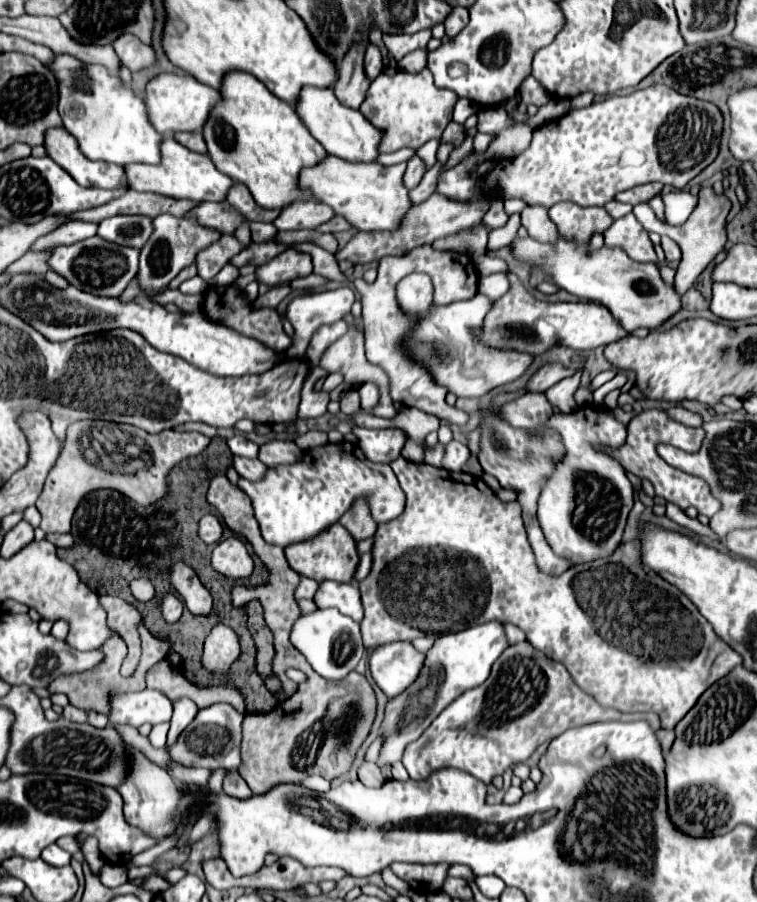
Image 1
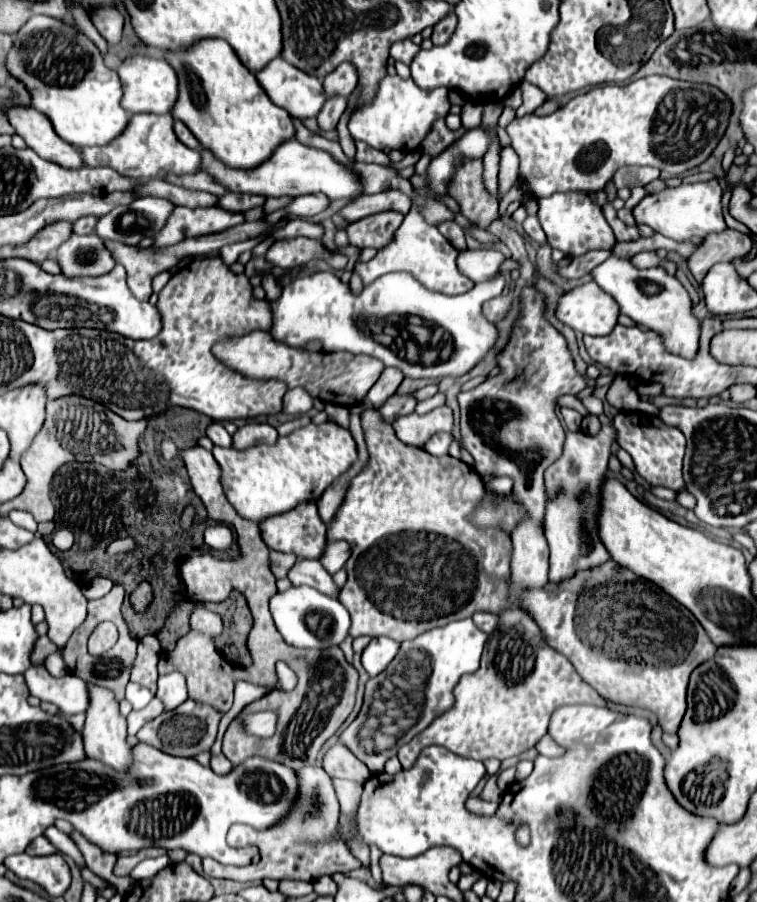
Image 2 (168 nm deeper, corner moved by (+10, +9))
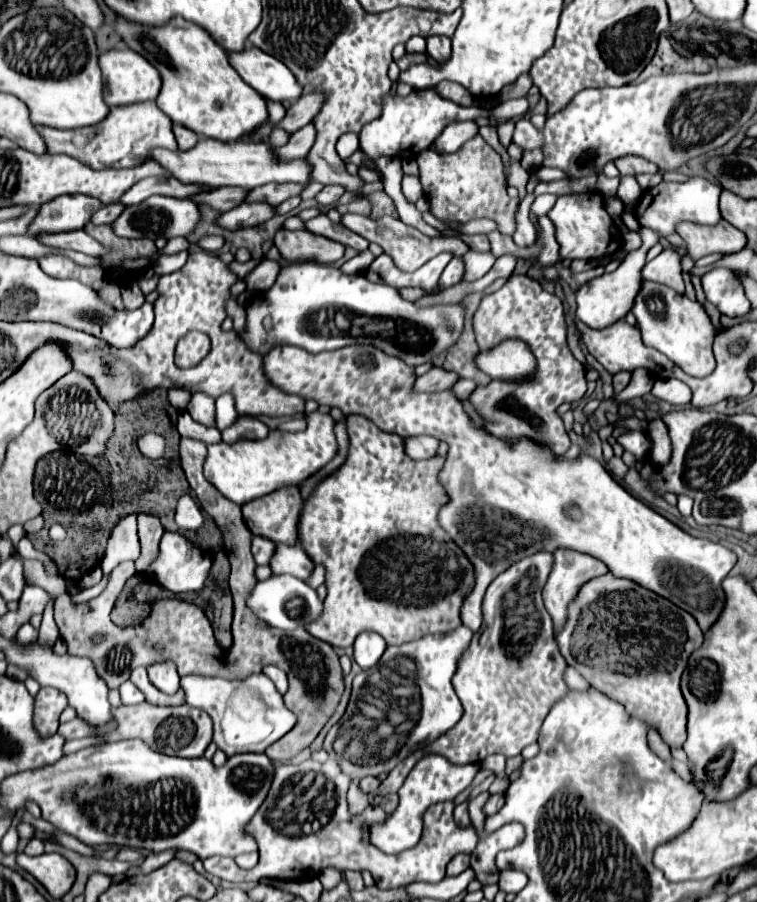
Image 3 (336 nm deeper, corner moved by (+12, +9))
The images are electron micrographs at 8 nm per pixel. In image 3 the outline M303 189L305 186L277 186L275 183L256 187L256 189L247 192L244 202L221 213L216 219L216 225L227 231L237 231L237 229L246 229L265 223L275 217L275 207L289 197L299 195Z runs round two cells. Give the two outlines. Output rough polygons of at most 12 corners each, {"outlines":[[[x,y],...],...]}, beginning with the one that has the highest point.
{"outlines":[[[275,183],[247,192],[246,203],[277,207],[305,186]],[[242,202],[221,213],[227,231],[255,227],[275,217],[274,206]]]}

